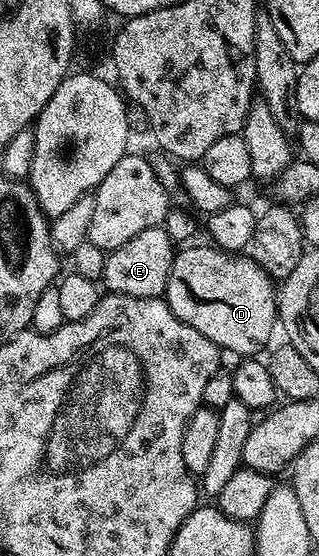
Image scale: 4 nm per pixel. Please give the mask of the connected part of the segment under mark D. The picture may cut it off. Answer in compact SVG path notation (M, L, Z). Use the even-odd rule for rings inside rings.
M185 246L185 248L176 253L171 262L171 274L167 278L167 286L163 293L163 299L168 304L170 310L175 314L175 318L179 318L181 324L191 326L195 330L199 330L199 334L203 334L203 338L207 338L210 344L216 344L218 349L224 350L226 353L234 352L234 357L237 358L249 358L264 346L269 340L269 335L272 334L273 328L278 327L279 321L277 319L277 293L278 289L275 287L275 281L273 277L261 268L261 265L256 264L248 255L234 254L232 252L222 252L220 248L216 246L208 246L209 248L189 248L193 246Z

